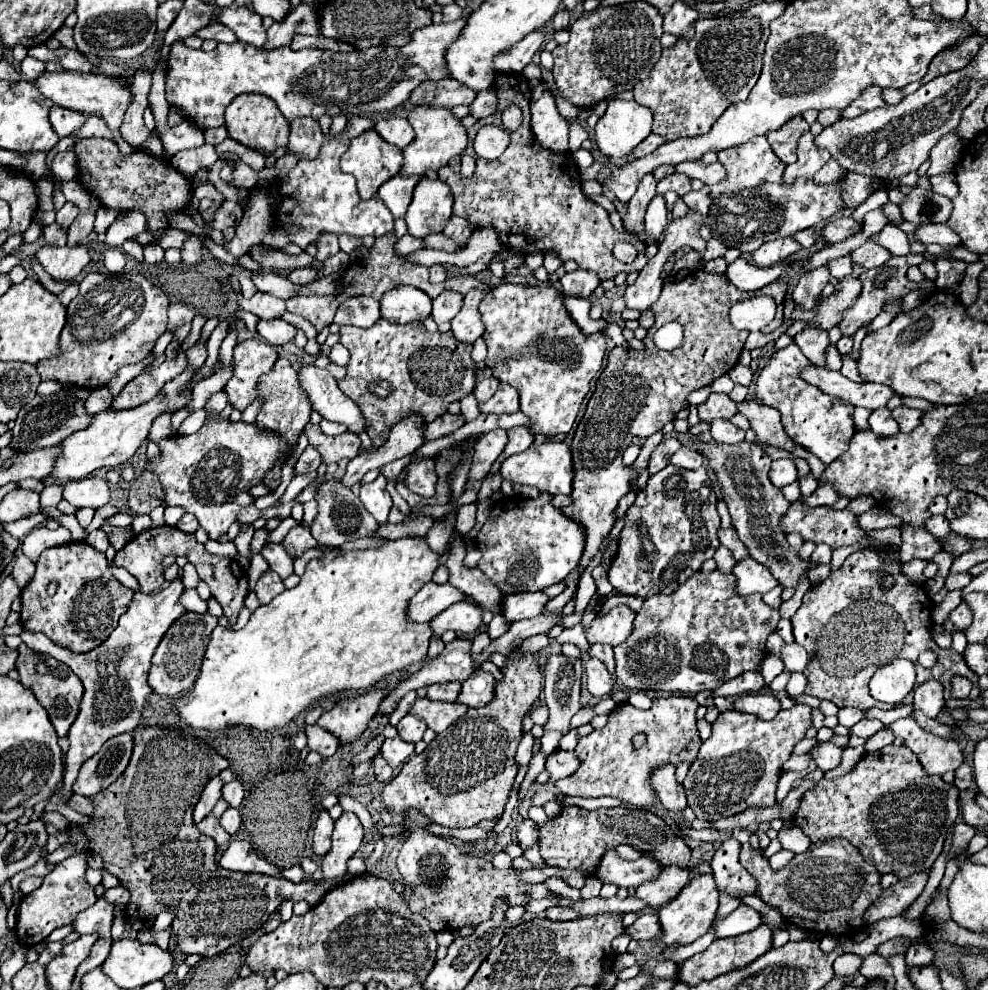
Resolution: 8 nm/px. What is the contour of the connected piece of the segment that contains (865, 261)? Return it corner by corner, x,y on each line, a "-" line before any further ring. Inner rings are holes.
873,241
863,243
863,245
861,245
859,249
855,249
855,251
853,251
853,255
851,255
851,259
853,259
855,263
863,265
865,269
881,267
889,257
891,257
891,253
889,253
885,247
877,245
877,243
873,243

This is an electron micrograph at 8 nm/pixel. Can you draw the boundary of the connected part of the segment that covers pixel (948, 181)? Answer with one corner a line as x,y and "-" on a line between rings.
953,171
943,173
943,175
935,175
929,181
931,181
931,189
935,193
941,193
941,195
945,195
949,199
953,199
957,195
957,191
959,191
957,183
955,183
955,173

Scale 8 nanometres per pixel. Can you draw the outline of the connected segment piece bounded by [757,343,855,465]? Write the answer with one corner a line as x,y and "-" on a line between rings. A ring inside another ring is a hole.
795,343
781,351
775,351
761,375
757,377
757,399
769,407
775,407
781,413
781,423
787,435
799,447
803,447
805,451
819,457
825,465
829,465
849,447
849,439
855,431
853,405
847,405
841,399
833,399
821,389
805,383
799,377
799,371
807,365
811,365
809,359
801,353
801,349

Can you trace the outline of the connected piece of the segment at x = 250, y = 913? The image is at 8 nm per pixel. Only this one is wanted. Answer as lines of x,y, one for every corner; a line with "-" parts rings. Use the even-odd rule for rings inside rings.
141,725
133,731
133,735
135,735
133,753
125,773
115,783
111,783
105,791
91,797
91,803
95,807
91,817
95,823
79,825
79,827
93,843
91,851
103,857
105,871
115,875
119,883
131,891
131,901
125,909
127,917
145,921
149,913
177,909
177,915
171,927
177,935
179,949
183,953
197,953
201,957
219,955
227,947
243,941
245,937
261,929
267,923
269,915
275,913
285,899
293,903
307,901
311,907
315,907
323,899
327,889
333,889
339,883
345,883
357,875
367,875
367,871
363,873
347,871
335,881
323,879
321,883
317,883
315,879
291,883
287,879
277,879
261,873
239,873
239,881
229,879
229,875
221,871
221,867
215,863
215,841
203,835
193,823
193,809
199,801
201,791
205,789
209,779
213,779
215,775
219,775
223,769
229,767
227,759
223,759
201,737
195,737
193,733
187,733
179,727
161,727
161,725
143,727

